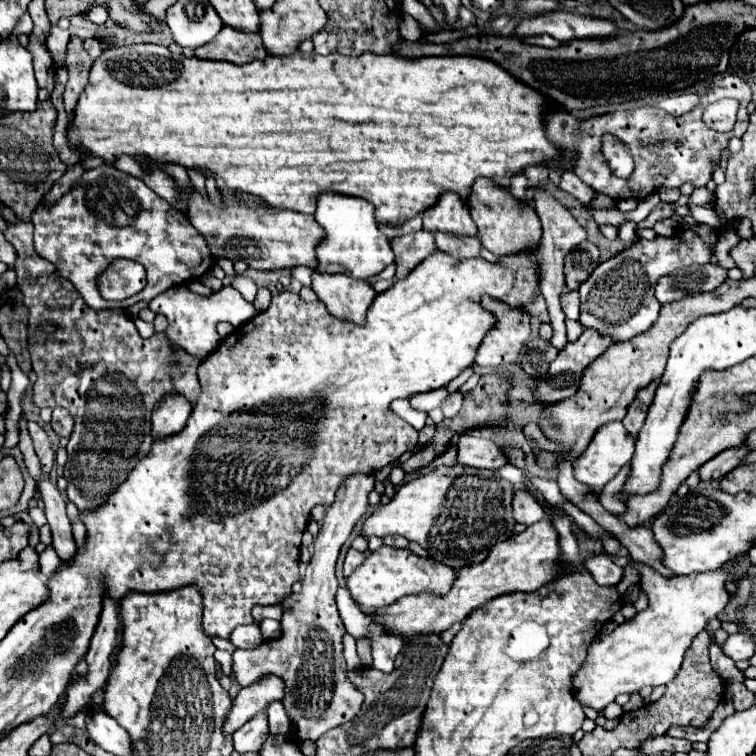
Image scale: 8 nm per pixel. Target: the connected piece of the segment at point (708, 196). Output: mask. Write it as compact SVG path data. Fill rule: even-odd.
M705 187L695 189L693 195L689 197L689 205L697 205L697 207L713 207L713 201L715 201L713 193Z

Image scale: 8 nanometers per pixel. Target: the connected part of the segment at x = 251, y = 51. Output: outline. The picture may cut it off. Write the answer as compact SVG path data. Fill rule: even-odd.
M223 27L223 31L213 41L195 51L195 57L245 65L255 59L265 59L267 49L263 47L259 35L235 31L233 27Z

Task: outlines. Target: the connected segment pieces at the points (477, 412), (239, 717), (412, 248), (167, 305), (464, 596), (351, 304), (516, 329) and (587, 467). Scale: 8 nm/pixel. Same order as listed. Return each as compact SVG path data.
M497 375L482 376L481 379L479 379L477 389L465 395L465 405L463 405L461 413L459 413L457 417L453 417L453 419L441 421L441 423L437 425L435 437L427 443L427 447L425 447L421 453L417 453L417 455L413 455L411 459L407 459L405 463L401 463L401 469L403 469L405 473L409 473L409 471L415 471L415 469L419 469L419 467L425 467L425 465L431 463L435 457L439 457L441 453L447 451L447 447L453 443L453 435L455 435L455 433L465 433L465 431L477 429L477 427L505 427L505 425L507 425L507 391L509 391L509 389L511 389L511 385L509 385L505 379L497 377Z
M265 675L257 679L251 687L243 687L233 701L223 731L227 731L227 735L235 733L243 723L247 723L255 713L265 709L269 703L281 701L283 693L285 693L285 683L277 675Z
M421 229L411 235L399 235L391 239L391 249L395 253L397 279L407 277L425 257L433 255L437 249L433 233Z
M179 285L179 287L171 287L167 291L163 291L163 295L157 295L149 307L155 311L155 313L163 313L169 321L169 327L165 331L169 343L181 347L183 351L187 351L189 355L197 357L197 359L205 359L207 355L211 355L221 337L215 329L215 325L219 321L227 321L231 325L243 325L247 323L249 319L253 319L257 315L253 303L247 303L241 293L233 287L223 287L221 291L215 291L211 297L201 297L193 291L189 291L185 285Z
M545 515L539 523L529 525L523 533L517 533L509 537L507 541L501 541L495 545L495 551L479 563L471 567L463 567L463 571L457 573L457 579L451 587L451 591L445 597L433 595L433 593L419 593L409 595L407 599L401 599L399 603L393 603L391 607L383 607L377 611L377 619L387 627L387 631L401 633L405 639L413 633L443 633L453 623L463 621L471 611L483 607L487 601L515 593L515 591L535 591L553 579L573 573L575 565L561 557L559 549L559 535L553 527L553 521L549 515Z
M315 271L311 289L325 303L331 315L353 323L365 323L365 313L377 295L367 281L351 279L343 273L329 275Z
M489 295L481 297L481 305L497 317L495 327L483 337L475 363L481 367L507 367L511 365L517 357L519 351L523 349L523 343L529 339L529 313L525 309L517 307L507 307L507 303L493 299Z
M611 421L607 425L603 425L593 441L589 443L589 447L583 451L583 455L579 455L575 461L573 461L573 475L579 483L587 485L591 491L601 491L605 487L605 483L609 483L619 471L621 467L631 461L633 457L633 451L635 451L635 443L633 439L627 435L625 427L621 421Z

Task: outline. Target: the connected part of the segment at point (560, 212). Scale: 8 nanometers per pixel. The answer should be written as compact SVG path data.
M535 189L535 199L533 199L533 205L535 205L535 211L541 219L541 225L543 225L543 237L541 237L541 249L537 251L535 259L537 259L537 273L539 273L539 291L541 295L545 297L547 301L547 307L549 307L549 317L551 317L551 327L553 327L553 337L551 337L551 345L561 351L565 349L567 345L567 335L565 335L565 313L561 309L561 303L559 303L559 295L565 287L563 283L563 259L565 255L577 247L579 243L587 239L587 233L585 229L575 221L575 217L561 205L553 199L551 193L547 193L545 189Z

